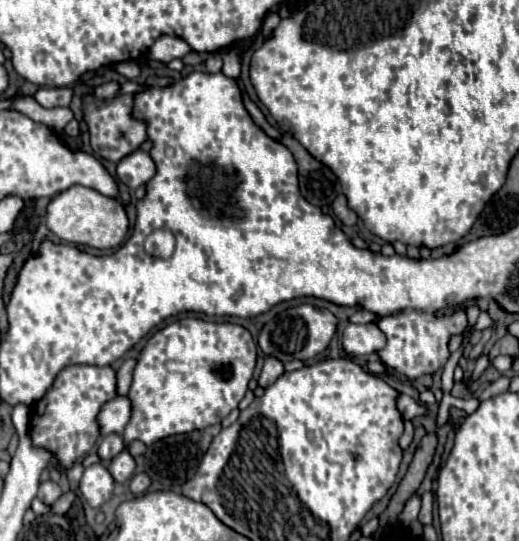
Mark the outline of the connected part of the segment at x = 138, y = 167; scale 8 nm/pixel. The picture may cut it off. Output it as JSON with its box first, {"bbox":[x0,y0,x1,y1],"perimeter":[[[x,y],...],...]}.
{"bbox":[116,150,156,188],"perimeter":[[[142,150],[128,154],[116,164],[116,178],[130,188],[138,188],[146,184],[154,176],[154,172],[156,168],[152,158],[148,156],[148,152],[142,152]]]}

